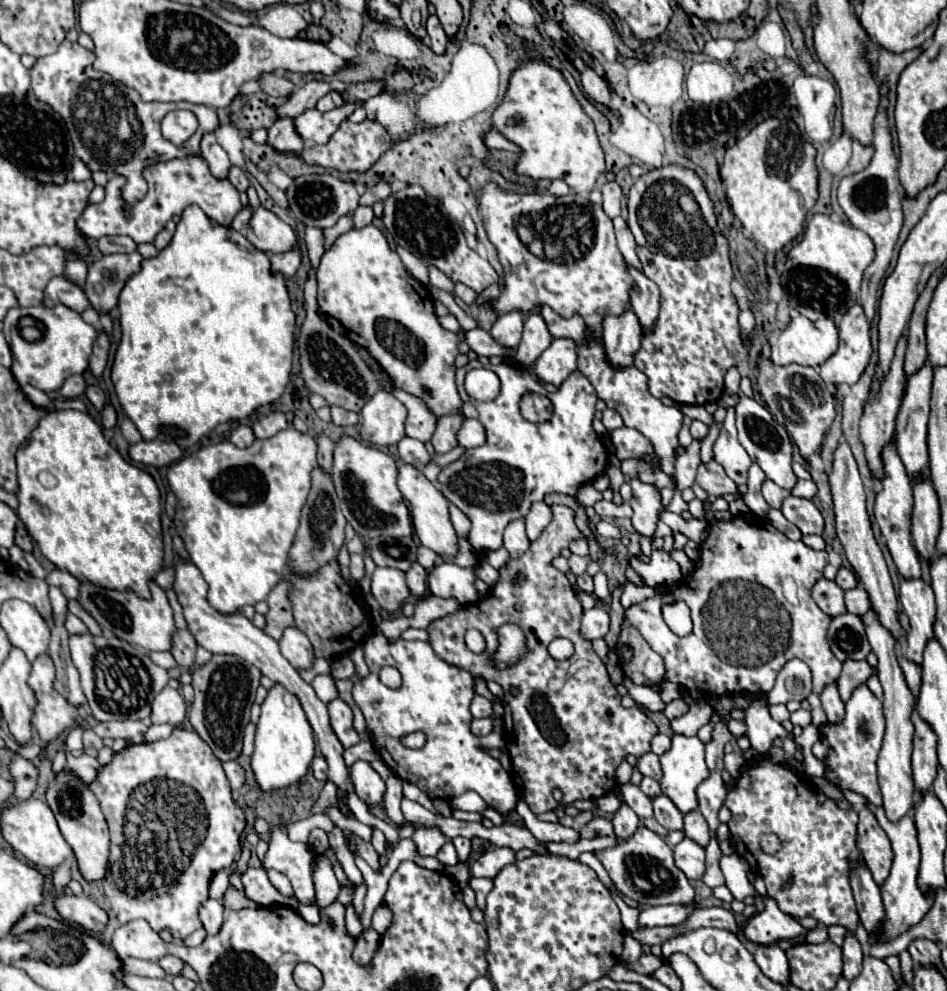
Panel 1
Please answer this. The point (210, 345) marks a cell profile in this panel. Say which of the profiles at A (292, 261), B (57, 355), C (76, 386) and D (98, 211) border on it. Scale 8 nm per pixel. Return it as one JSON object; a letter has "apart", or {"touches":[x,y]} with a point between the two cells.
{"A":{"touches":[272,268]},"B":"apart","C":"apart","D":{"touches":[206,214]}}

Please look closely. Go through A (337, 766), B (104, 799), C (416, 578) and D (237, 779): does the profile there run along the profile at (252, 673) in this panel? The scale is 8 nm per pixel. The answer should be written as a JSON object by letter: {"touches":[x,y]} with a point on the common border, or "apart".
{"A":{"touches":[242,658]},"B":{"touches":[206,743]},"C":"apart","D":{"touches":[228,759]}}

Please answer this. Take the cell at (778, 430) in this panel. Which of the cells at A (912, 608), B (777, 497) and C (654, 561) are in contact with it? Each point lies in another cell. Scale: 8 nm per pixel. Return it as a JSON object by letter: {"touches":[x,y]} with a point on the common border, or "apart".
{"A":"apart","B":{"touches":[777,484]},"C":"apart"}

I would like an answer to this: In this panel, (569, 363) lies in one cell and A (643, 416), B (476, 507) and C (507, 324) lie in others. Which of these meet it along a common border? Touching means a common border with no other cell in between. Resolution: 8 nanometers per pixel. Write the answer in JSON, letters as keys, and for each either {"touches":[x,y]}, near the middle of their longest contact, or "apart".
{"A":{"touches":[577,356]},"B":{"touches":[567,376]},"C":"apart"}

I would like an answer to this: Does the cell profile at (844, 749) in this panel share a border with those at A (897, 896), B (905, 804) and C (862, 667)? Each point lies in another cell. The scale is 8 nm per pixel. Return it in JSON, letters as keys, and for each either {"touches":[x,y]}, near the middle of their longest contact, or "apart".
{"A":{"touches":[873,804]},"B":{"touches":[880,751]},"C":{"touches":[853,690]}}

